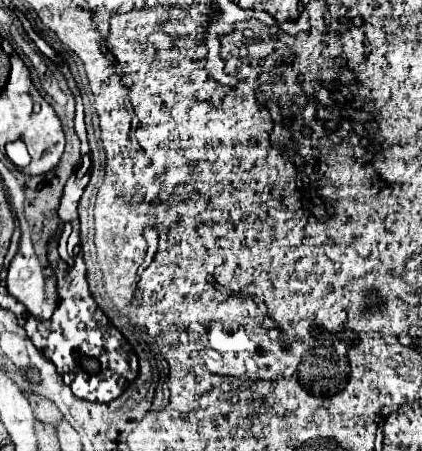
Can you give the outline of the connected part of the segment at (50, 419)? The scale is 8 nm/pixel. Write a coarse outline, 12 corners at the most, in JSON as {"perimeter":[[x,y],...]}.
{"perimeter":[[28,394],[34,416],[56,426],[62,418],[50,400]]}

